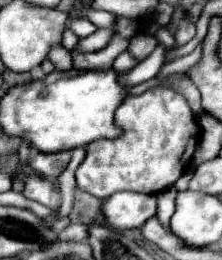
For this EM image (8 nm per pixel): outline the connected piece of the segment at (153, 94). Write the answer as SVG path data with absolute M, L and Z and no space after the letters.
M153 87L141 95L128 96L115 111L115 123L124 129L122 137L86 145L86 159L76 169L78 187L100 199L118 191L160 193L172 187L186 171L198 137L198 123L186 99L170 87Z

